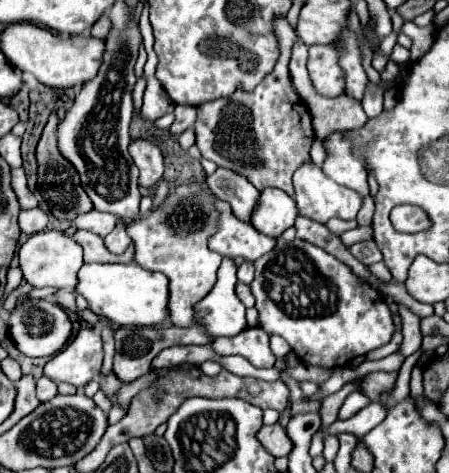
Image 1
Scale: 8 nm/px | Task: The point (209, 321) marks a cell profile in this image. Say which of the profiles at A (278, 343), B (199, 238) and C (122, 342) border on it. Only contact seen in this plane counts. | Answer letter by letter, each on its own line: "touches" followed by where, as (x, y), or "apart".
A: apart
B: touches (206, 293)
C: touches (204, 331)

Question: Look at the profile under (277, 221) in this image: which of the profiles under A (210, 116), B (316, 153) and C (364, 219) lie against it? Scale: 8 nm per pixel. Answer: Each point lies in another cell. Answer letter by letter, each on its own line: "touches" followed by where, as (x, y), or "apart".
A: touches (279, 189)
B: apart
C: apart

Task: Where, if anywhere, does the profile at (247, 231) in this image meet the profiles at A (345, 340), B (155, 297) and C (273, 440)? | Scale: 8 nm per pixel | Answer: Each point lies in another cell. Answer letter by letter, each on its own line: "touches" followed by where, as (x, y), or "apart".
A: touches (266, 253)
B: apart
C: apart

